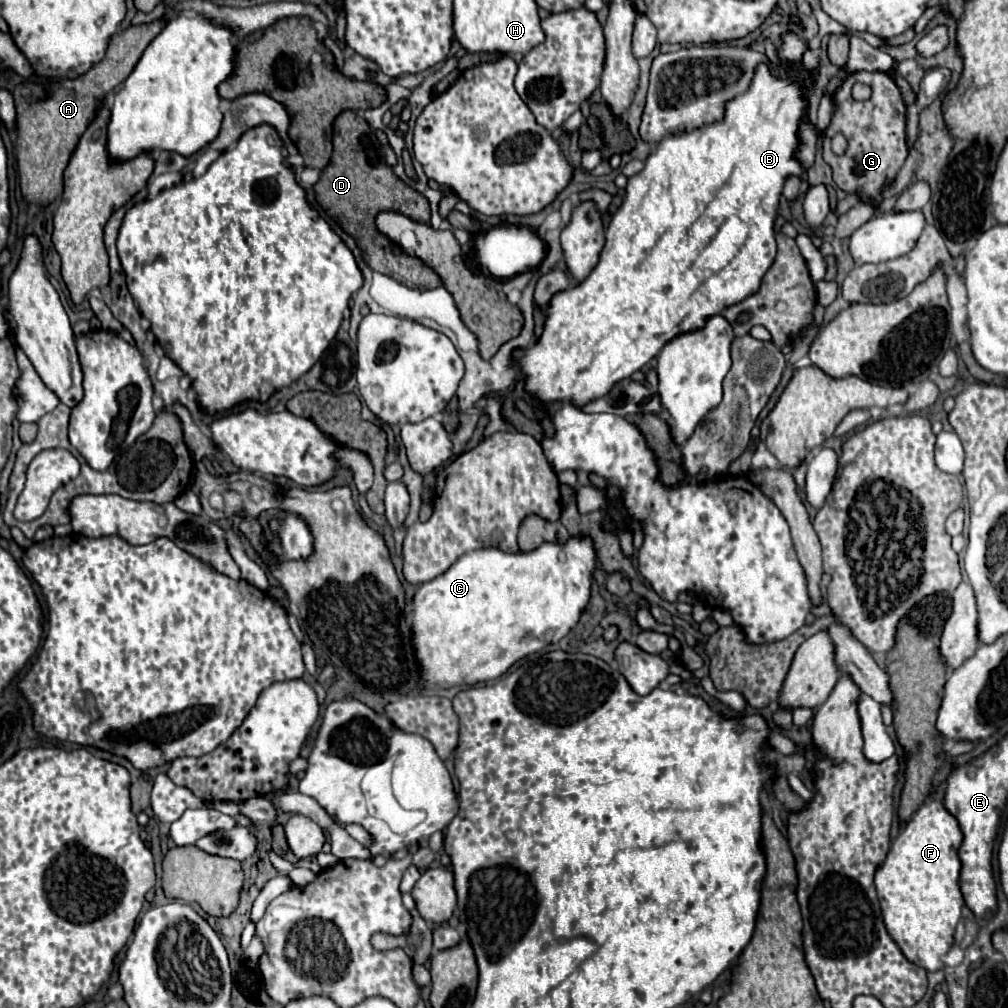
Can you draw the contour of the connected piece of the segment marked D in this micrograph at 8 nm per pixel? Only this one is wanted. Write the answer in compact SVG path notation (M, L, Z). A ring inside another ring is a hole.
M344 110L336 116L336 120L332 124L334 150L330 156L330 164L322 170L320 180L314 184L316 202L326 210L326 214L334 222L338 222L344 228L344 232L348 232L356 240L358 248L364 254L366 264L370 264L372 270L386 274L386 276L394 278L396 282L406 284L408 288L420 288L420 290L436 288L442 282L432 268L428 268L418 258L416 258L416 262L414 262L414 258L410 260L410 256L406 256L406 254L398 254L398 258L396 258L396 254L392 254L390 240L376 230L374 218L382 210L404 214L416 222L430 222L430 206L422 194L418 194L414 188L406 186L400 178L394 176L394 172L392 172L392 168L388 168L386 160L378 160L382 156L376 148L372 148L374 150L372 154L368 152L370 162L366 160L366 154L360 146L360 136L366 134L368 130L370 128L368 128L366 120L360 120L350 110ZM374 160L378 160L378 162L374 162Z

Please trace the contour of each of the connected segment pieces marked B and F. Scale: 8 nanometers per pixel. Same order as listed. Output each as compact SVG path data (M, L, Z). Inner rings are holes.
M788 32L782 38L782 46L778 48L780 60L778 66L782 70L782 76L772 76L766 64L760 64L754 80L750 84L750 88L736 96L734 100L730 100L726 104L726 116L722 122L714 122L710 126L702 126L698 130L686 132L686 134L678 134L678 136L666 136L654 150L652 154L646 158L646 166L642 172L634 174L628 178L628 186L626 186L626 198L622 202L622 206L618 208L618 212L612 216L610 226L606 230L606 244L600 252L598 264L592 268L592 272L578 284L574 284L572 288L560 290L550 298L550 304L546 308L546 320L544 320L544 332L540 336L540 340L528 348L516 348L512 352L512 364L520 370L520 374L524 376L524 390L528 394L532 394L536 400L540 402L556 402L556 400L568 400L574 406L584 406L592 400L598 400L602 396L606 396L610 392L610 388L624 378L630 378L636 370L640 370L642 366L646 366L660 350L662 346L672 340L676 334L688 332L688 330L696 330L702 328L708 316L720 314L724 308L728 308L730 304L736 304L738 300L744 300L746 296L750 296L750 292L758 290L758 284L762 280L762 276L766 274L766 268L770 268L770 264L774 262L776 256L776 240L774 240L774 218L776 218L776 208L778 208L778 200L782 194L782 184L790 174L796 176L804 176L802 166L798 164L798 160L794 160L794 150L798 148L798 124L804 118L806 112L806 96L812 84L812 78L818 74L814 72L808 78L802 78L802 74L798 76L798 82L790 82L786 72L784 72L784 62L794 62L800 68L800 58L806 50L806 42L800 40L796 34Z
M926 800L912 816L912 820L906 824L906 828L898 834L894 840L884 864L876 872L876 891L882 906L882 918L886 924L886 930L894 938L894 942L900 946L902 954L916 966L936 972L942 970L942 956L952 948L954 944L954 930L962 914L964 898L958 886L958 874L960 874L960 860L958 860L958 848L962 844L962 832L958 826L958 820L944 808L938 800Z

